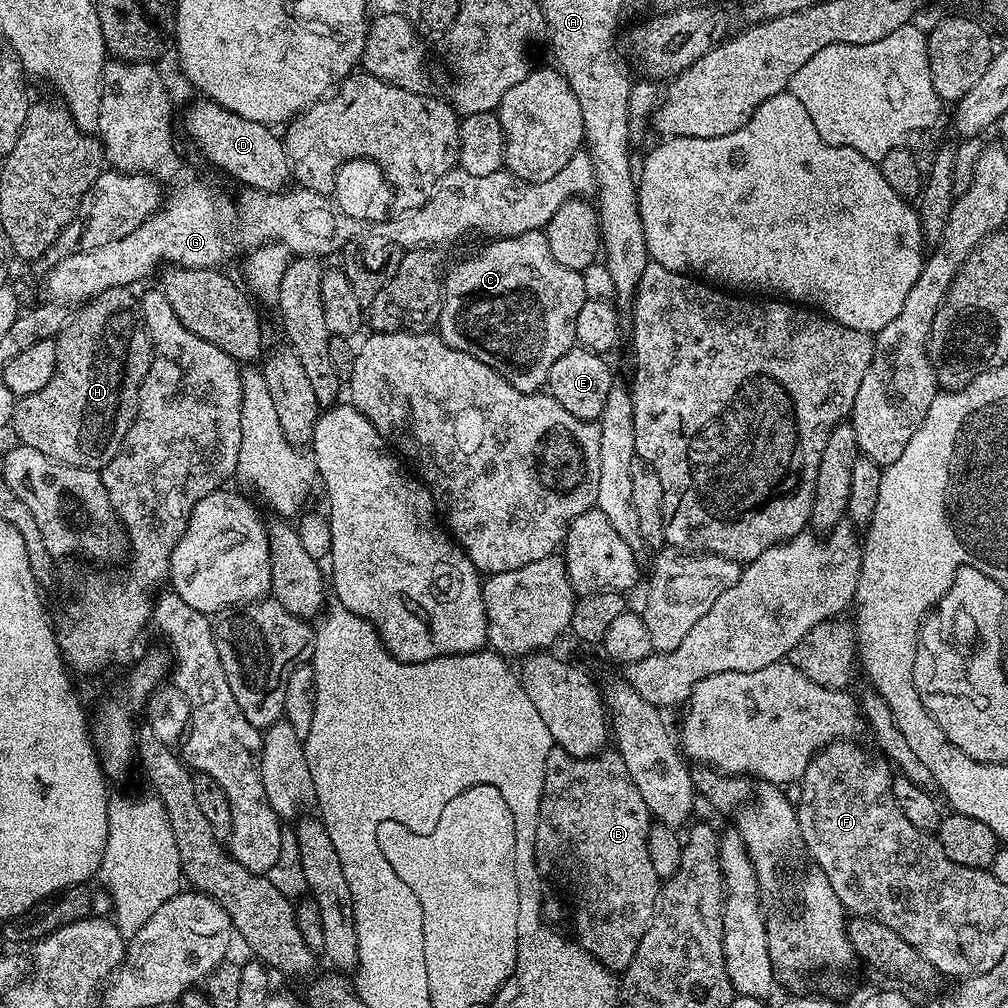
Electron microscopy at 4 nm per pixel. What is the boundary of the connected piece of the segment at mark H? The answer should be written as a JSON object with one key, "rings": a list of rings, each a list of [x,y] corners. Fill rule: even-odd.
{"rings":[[[131,287],[111,288],[93,296],[83,306],[77,307],[80,309],[74,312],[74,315],[65,324],[59,336],[55,337],[56,365],[54,366],[54,374],[50,378],[50,382],[46,382],[46,386],[42,386],[42,390],[34,390],[34,394],[26,394],[17,399],[10,428],[11,431],[16,431],[17,437],[15,439],[19,443],[26,446],[34,446],[34,450],[42,450],[42,454],[46,454],[50,460],[56,461],[57,464],[69,464],[70,466],[91,468],[93,470],[103,470],[112,461],[114,454],[118,454],[118,450],[122,446],[122,442],[136,417],[138,394],[140,393],[142,382],[148,377],[150,362],[152,361],[152,340],[148,337],[148,331],[144,329],[144,322],[140,318],[137,293],[134,294],[132,292],[135,291]]]}

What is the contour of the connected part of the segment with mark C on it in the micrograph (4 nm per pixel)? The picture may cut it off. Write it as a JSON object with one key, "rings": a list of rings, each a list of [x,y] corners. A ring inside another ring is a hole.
{"rings":[[[543,231],[496,238],[485,244],[488,245],[481,252],[476,252],[473,256],[468,256],[465,260],[458,261],[449,272],[447,269],[446,275],[442,280],[444,305],[442,306],[442,314],[440,315],[438,335],[450,346],[454,346],[458,350],[462,350],[466,354],[478,358],[478,362],[486,362],[486,366],[490,366],[490,370],[494,370],[502,378],[506,378],[506,382],[510,382],[510,386],[514,386],[514,390],[518,390],[519,392],[541,391],[547,385],[550,366],[554,366],[554,362],[558,362],[558,358],[562,358],[562,354],[566,354],[576,344],[578,310],[582,310],[585,300],[588,299],[588,295],[584,289],[583,275],[570,270],[566,266],[562,266],[562,262],[554,259],[554,254],[550,254],[550,242]]]}

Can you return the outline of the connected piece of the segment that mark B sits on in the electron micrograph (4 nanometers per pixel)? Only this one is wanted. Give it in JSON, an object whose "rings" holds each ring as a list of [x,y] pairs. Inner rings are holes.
{"rings":[[[559,746],[553,747],[546,762],[544,797],[536,823],[538,868],[545,881],[553,880],[572,899],[575,939],[580,947],[616,974],[630,966],[660,897],[662,879],[654,872],[647,850],[648,830],[653,824],[646,802],[642,802],[642,794],[638,794],[638,786],[634,786],[634,778],[630,778],[630,770],[626,770],[619,752],[605,750],[594,756],[572,756]]]}

